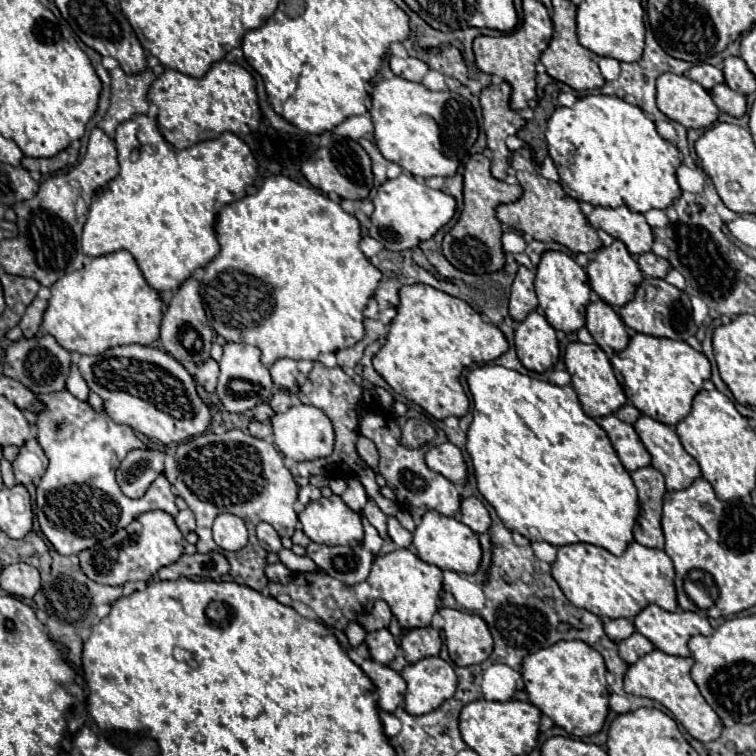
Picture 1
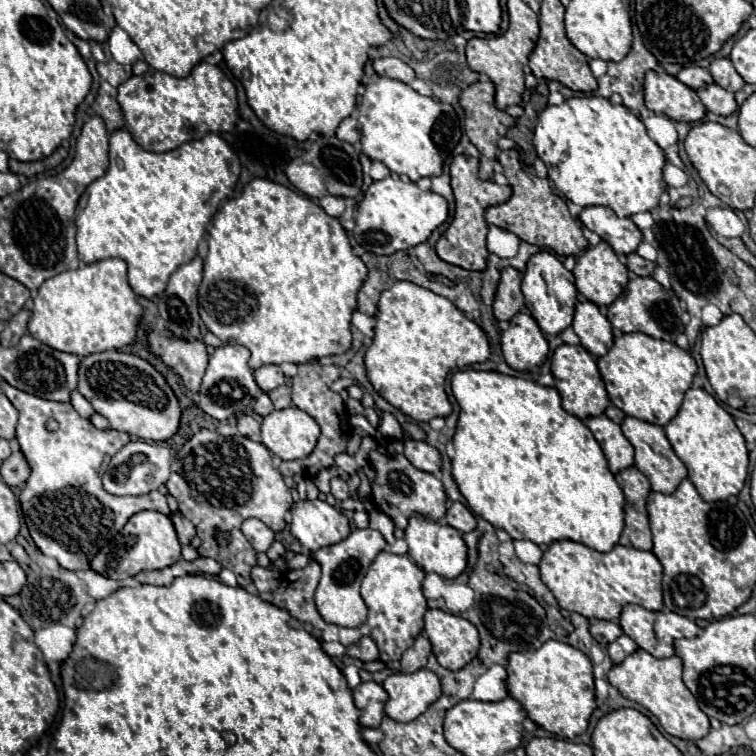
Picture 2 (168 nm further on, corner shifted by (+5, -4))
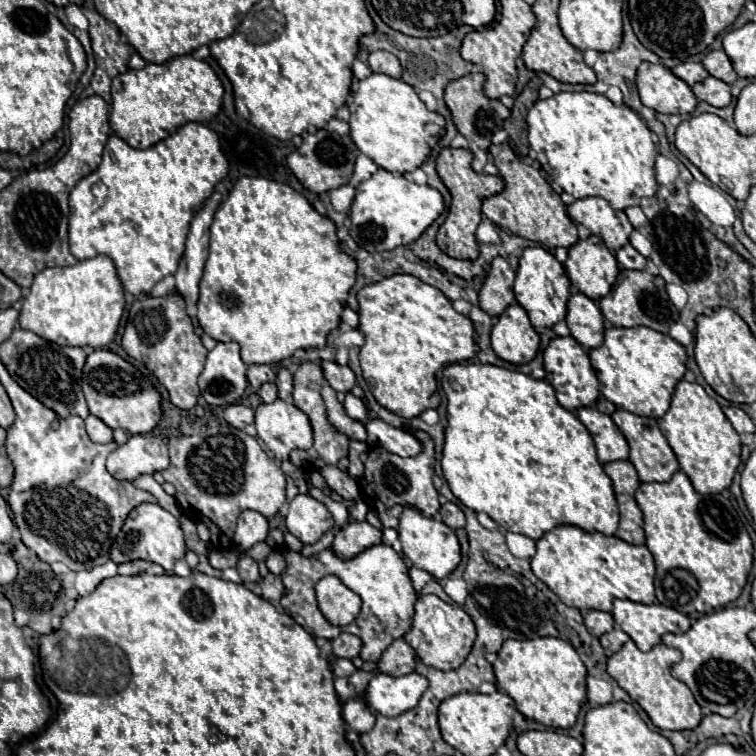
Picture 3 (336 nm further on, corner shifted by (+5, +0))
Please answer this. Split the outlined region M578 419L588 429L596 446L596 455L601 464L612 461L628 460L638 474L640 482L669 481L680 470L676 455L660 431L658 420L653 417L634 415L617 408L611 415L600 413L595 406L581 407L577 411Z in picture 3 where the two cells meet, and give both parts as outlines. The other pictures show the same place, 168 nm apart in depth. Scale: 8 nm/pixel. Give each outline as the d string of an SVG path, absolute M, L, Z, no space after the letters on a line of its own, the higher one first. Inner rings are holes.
M594 405L581 407L576 414L592 437L598 462L603 464L628 460L628 442L612 420L611 415L600 413Z
M617 408L611 416L612 420L620 429L622 435L628 442L628 461L632 463L638 474L640 482L669 481L669 479L680 470L680 464L676 455L668 444L668 441L660 431L658 420L653 417L634 415L624 409Z

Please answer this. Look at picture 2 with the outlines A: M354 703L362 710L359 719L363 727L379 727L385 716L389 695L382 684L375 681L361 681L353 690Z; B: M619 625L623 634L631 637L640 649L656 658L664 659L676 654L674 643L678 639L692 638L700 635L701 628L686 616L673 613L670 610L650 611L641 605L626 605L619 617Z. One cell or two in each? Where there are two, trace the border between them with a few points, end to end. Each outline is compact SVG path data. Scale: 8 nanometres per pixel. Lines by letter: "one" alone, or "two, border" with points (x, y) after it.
A: one
B: one

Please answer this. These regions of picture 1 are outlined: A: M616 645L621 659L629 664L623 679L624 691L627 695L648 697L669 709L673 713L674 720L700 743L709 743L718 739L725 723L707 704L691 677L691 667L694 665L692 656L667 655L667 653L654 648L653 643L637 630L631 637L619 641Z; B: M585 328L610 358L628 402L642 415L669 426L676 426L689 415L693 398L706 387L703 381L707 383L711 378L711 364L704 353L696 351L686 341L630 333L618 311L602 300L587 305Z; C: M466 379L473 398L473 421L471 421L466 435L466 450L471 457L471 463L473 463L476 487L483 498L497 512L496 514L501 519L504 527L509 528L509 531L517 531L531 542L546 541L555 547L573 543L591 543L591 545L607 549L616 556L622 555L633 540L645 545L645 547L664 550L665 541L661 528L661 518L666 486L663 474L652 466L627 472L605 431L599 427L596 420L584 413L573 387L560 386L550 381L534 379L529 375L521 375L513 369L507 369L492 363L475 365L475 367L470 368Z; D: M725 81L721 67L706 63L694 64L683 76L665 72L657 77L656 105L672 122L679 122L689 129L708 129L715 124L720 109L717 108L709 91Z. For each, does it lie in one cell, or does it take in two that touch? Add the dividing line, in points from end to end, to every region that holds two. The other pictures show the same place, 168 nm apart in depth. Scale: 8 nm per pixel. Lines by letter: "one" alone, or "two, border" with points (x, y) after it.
A: two, border (654, 648), (641, 656), (629, 665)
B: two, border (631, 333), (628, 343), (610, 358)
C: two, border (630, 472), (630, 478), (636, 489), (638, 501), (638, 515), (632, 526), (633, 539)
D: two, border (685, 75), (688, 75), (708, 91)

